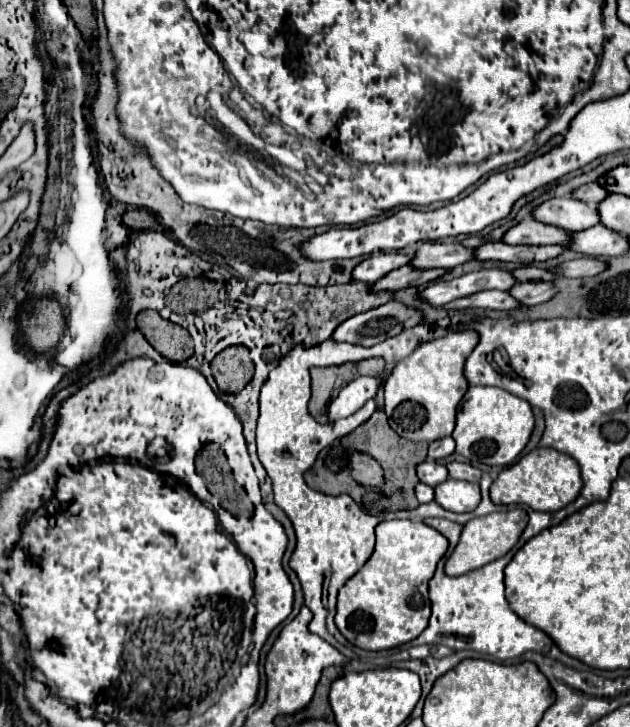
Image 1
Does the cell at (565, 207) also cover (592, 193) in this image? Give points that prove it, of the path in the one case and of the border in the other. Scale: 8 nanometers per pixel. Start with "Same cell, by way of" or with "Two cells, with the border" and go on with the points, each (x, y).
Two cells, with the border (571, 194), (573, 197), (579, 198), (580, 200), (587, 202), (590, 206), (597, 207)

